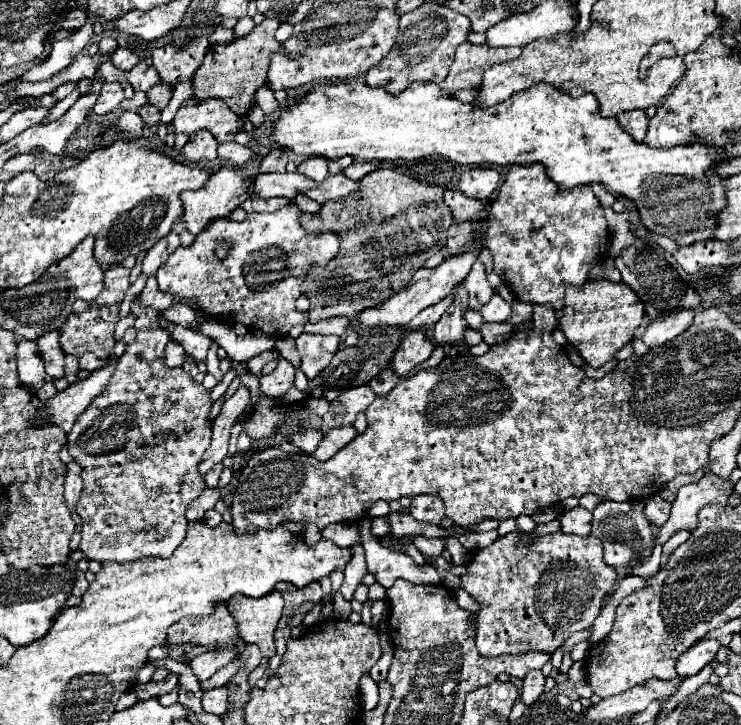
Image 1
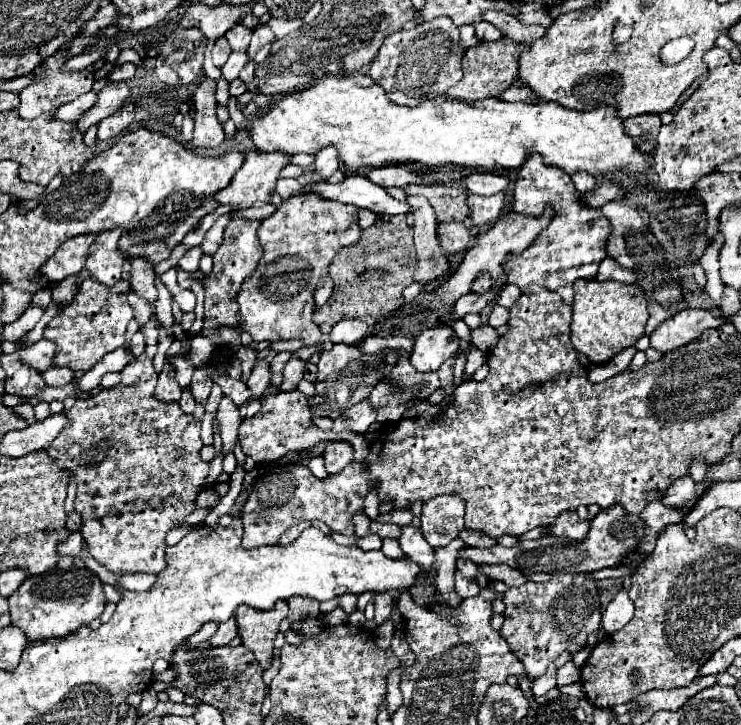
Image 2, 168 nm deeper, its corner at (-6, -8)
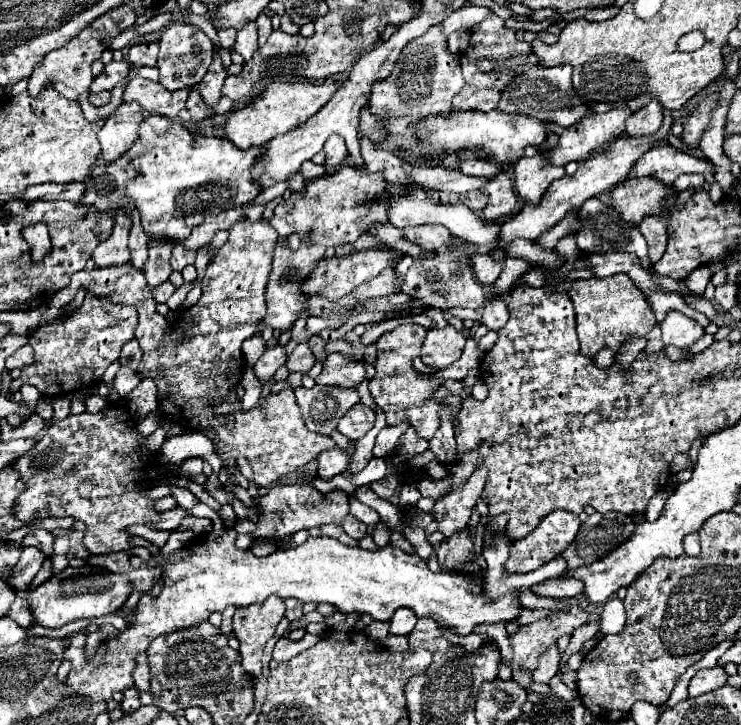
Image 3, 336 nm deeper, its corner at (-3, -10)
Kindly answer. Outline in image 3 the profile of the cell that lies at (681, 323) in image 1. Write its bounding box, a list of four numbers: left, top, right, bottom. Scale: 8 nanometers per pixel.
[659,312,705,350]

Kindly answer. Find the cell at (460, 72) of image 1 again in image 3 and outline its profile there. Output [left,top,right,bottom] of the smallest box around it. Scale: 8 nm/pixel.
[453,16,537,112]

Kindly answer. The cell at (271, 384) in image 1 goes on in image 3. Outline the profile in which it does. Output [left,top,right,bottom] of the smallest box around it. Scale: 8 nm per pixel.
[285,342,315,374]

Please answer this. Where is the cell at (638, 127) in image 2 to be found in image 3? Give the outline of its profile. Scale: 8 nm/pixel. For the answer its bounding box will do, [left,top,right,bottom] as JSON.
[625,100,663,136]

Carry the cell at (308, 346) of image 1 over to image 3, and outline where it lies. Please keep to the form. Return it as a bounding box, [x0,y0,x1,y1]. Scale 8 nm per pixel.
[315,352,365,386]

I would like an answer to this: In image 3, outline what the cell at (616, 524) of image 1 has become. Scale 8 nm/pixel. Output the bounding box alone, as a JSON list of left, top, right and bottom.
[559,512,635,570]

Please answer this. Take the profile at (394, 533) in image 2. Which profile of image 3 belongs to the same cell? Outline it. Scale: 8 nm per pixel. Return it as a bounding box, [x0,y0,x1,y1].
[343,514,367,540]

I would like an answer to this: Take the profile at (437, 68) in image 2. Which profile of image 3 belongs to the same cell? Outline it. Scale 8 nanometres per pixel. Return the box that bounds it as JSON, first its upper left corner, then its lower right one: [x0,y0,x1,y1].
[369,24,463,134]

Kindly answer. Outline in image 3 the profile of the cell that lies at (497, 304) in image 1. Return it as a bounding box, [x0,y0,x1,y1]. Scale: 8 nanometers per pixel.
[481,298,509,330]

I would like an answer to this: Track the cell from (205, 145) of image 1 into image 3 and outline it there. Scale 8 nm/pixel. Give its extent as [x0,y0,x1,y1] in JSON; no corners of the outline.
[197,54,227,110]

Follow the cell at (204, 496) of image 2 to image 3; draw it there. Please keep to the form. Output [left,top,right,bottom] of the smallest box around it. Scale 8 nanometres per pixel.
[159,506,191,530]

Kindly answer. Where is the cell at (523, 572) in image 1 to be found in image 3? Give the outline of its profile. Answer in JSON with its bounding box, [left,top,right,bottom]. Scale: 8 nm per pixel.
[509,598,589,688]

